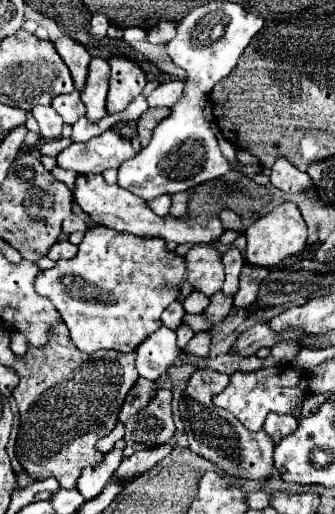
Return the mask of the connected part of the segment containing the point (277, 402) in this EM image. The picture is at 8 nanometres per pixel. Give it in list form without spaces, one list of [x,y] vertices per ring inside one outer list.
[[[291,366],[283,368],[261,368],[255,372],[233,372],[229,376],[229,384],[223,392],[213,396],[213,404],[219,408],[227,408],[247,430],[261,430],[265,416],[269,412],[277,414],[293,414],[297,406],[301,406],[309,396],[313,396],[309,388],[309,376],[297,372]]]

